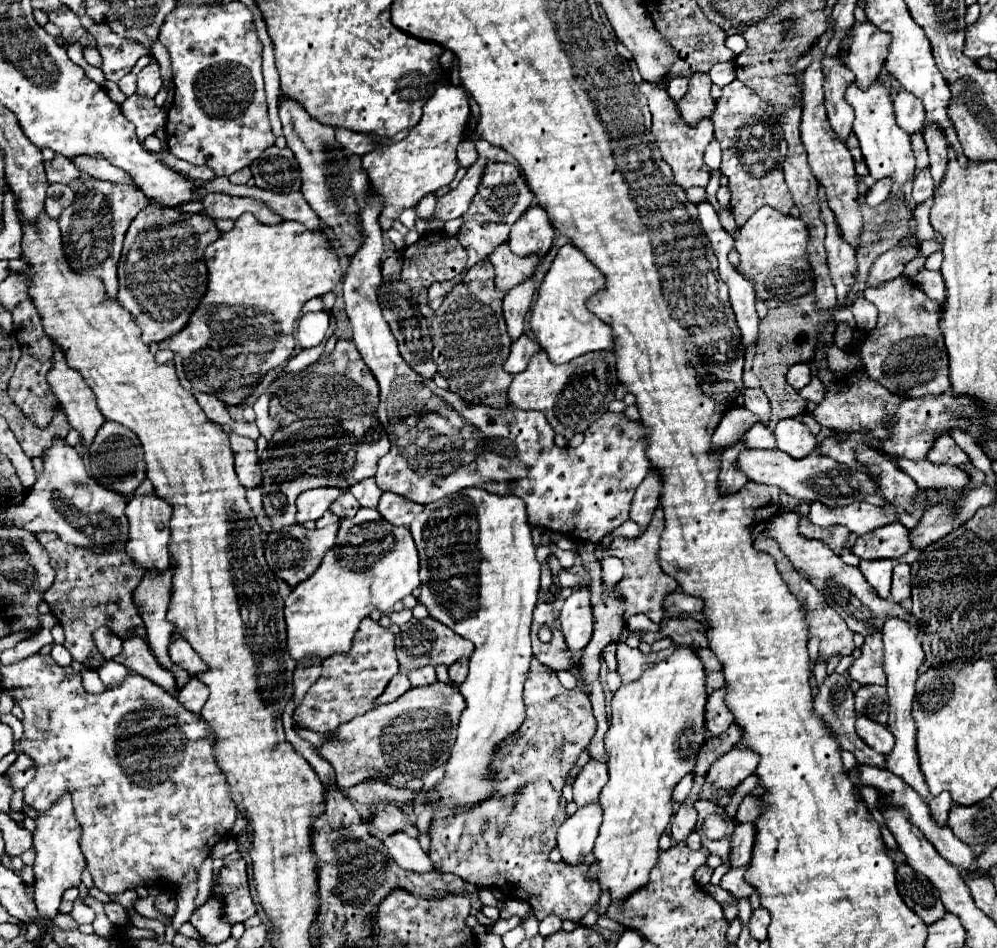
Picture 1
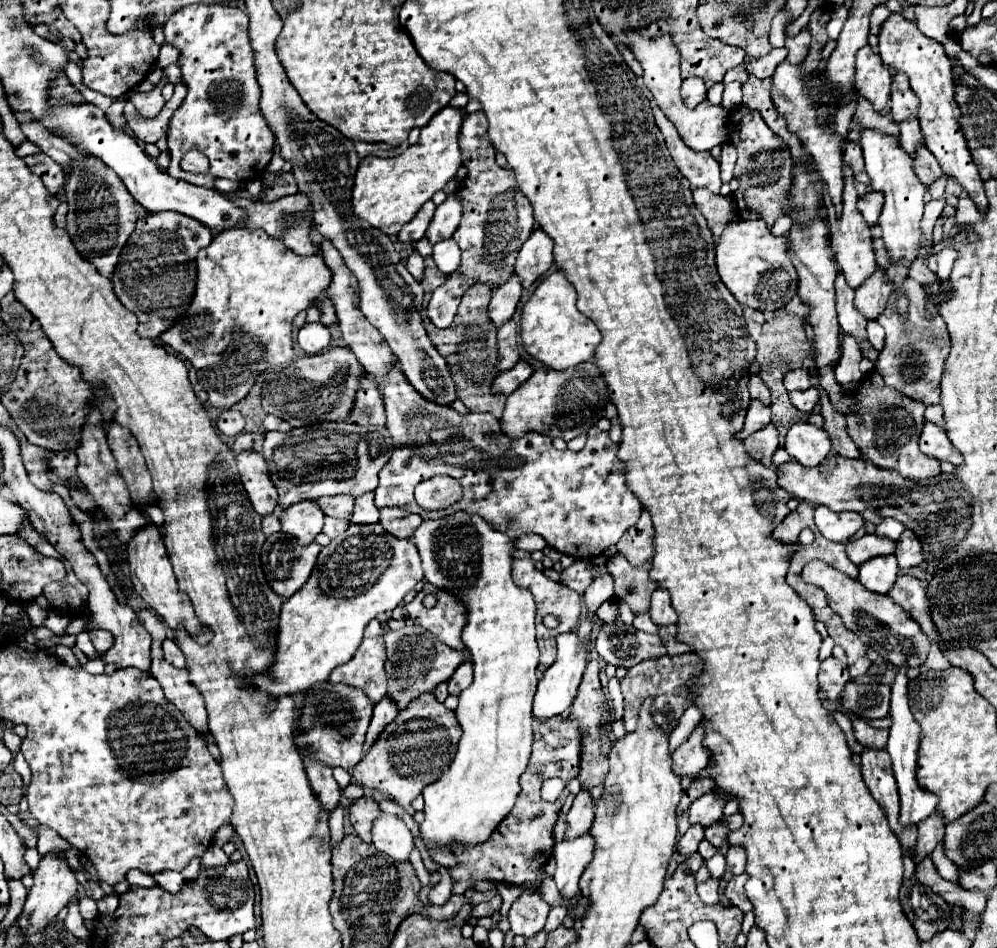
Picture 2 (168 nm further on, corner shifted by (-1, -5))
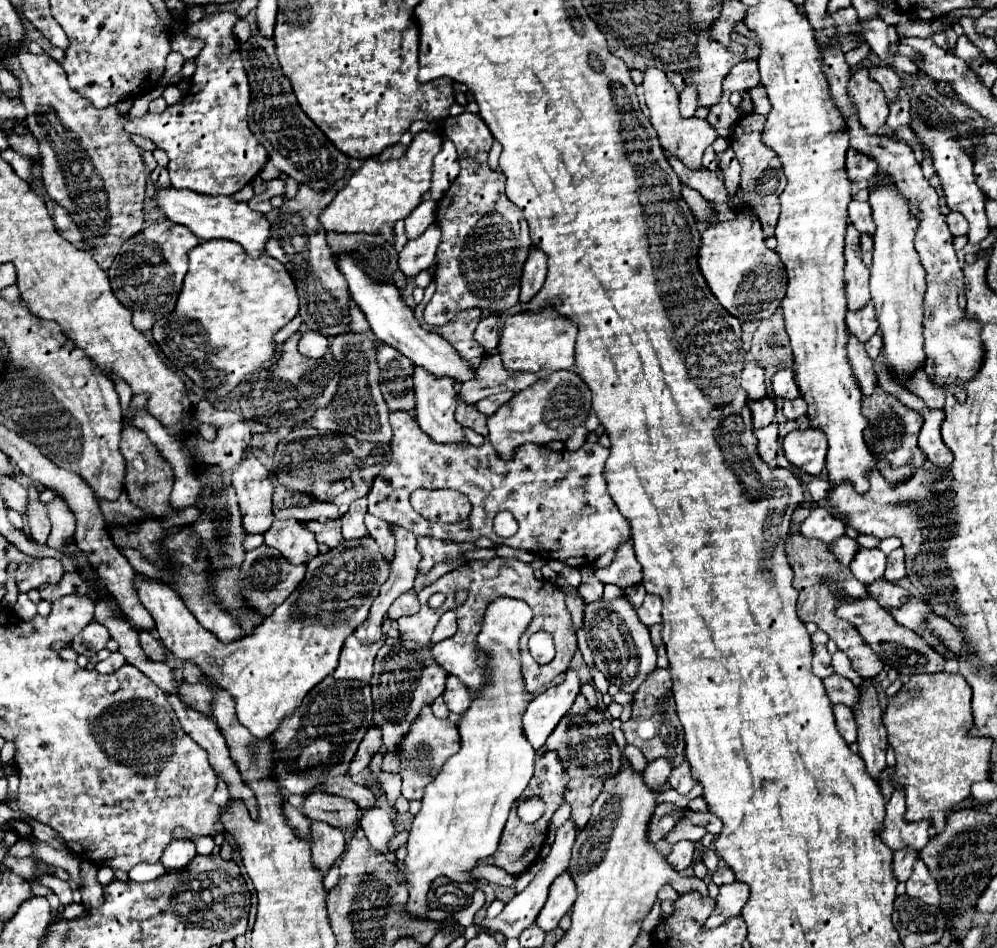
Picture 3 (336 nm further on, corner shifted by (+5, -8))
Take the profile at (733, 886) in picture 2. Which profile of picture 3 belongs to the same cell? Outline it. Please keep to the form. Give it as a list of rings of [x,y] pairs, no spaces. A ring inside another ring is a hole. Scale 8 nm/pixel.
[[[732,882],[726,886],[720,886],[720,894],[716,898],[716,910],[706,920],[706,928],[714,928],[724,924],[728,918],[738,916],[742,912],[744,902],[748,900],[748,884],[744,882]]]

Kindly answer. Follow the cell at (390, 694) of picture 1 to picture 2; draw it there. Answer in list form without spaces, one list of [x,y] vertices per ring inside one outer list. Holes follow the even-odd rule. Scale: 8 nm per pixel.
[[[382,699],[376,707],[374,707],[374,715],[372,715],[372,723],[368,727],[366,733],[366,743],[364,743],[364,753],[374,745],[374,739],[378,737],[378,733],[382,733],[386,729],[386,723],[392,723],[396,719],[398,711],[396,707],[390,703],[390,699]]]

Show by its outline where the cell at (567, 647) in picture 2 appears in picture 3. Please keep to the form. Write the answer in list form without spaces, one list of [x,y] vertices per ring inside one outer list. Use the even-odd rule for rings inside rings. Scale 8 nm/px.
[[[568,668],[564,676],[566,678],[562,684],[550,686],[542,694],[538,694],[524,714],[524,734],[536,750],[544,746],[550,732],[558,726],[558,722],[572,708],[574,698],[578,696],[578,672],[574,668]]]

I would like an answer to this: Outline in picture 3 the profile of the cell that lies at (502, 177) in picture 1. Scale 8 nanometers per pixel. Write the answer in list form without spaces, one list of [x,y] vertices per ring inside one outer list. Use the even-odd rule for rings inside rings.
[[[464,112],[460,116],[448,116],[444,120],[444,138],[452,140],[458,150],[460,158],[460,174],[450,186],[450,190],[438,200],[436,208],[436,224],[442,228],[442,242],[436,254],[436,292],[428,306],[424,308],[424,320],[428,326],[444,326],[448,324],[460,310],[466,308],[482,308],[482,310],[492,310],[492,312],[504,312],[510,310],[518,302],[520,294],[520,276],[522,276],[522,266],[528,258],[528,250],[532,246],[530,234],[528,234],[528,224],[522,214],[522,210],[506,198],[504,192],[504,182],[506,176],[502,172],[494,172],[488,166],[488,152],[494,142],[488,126],[478,114]]]

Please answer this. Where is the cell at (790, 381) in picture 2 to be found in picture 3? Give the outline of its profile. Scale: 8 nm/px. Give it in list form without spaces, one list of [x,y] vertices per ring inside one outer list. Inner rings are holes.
[[[780,370],[774,374],[772,378],[772,390],[776,396],[780,398],[796,398],[800,396],[796,378],[794,378],[794,370]]]

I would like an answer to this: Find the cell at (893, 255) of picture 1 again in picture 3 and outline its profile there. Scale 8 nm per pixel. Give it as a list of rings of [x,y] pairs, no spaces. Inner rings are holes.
[[[868,302],[860,310],[848,310],[846,312],[846,326],[852,334],[856,334],[862,342],[866,342],[872,334],[878,332],[878,318],[874,304]]]

